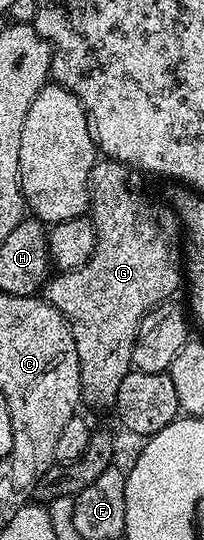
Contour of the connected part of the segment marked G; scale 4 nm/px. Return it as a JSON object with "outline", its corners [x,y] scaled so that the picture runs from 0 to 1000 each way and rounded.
{"outline":[[[495,293],[466,306],[451,307],[451,328],[441,333],[441,404],[461,424],[471,426],[471,459],[441,476],[441,483],[422,483],[422,491],[402,491],[358,502],[299,502],[260,507],[240,515],[225,530],[211,533],[211,552],[284,570],[284,574],[333,591],[333,600],[353,606],[353,622],[373,633],[382,646],[382,669],[392,670],[392,735],[407,752],[475,754],[480,759],[510,761],[564,756],[569,737],[578,735],[578,713],[598,713],[598,698],[618,698],[632,687],[652,685],[647,656],[657,654],[657,631],[667,619],[686,607],[686,598],[706,593],[760,569],[789,561],[848,552],[843,539],[863,539],[892,531],[892,494],[877,485],[843,481],[843,428],[814,415],[784,407],[775,393],[745,385],[745,376],[716,363],[686,356],[676,341],[647,333],[657,324],[652,311],[618,302],[588,302],[574,294]]]}

